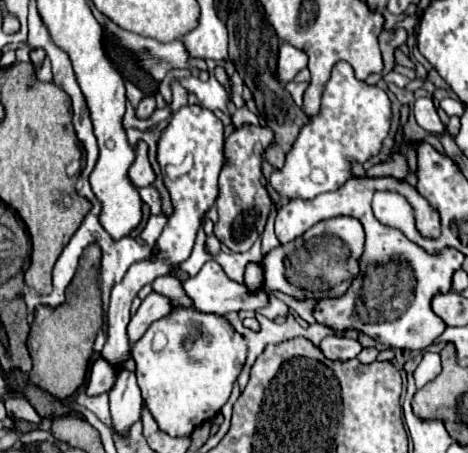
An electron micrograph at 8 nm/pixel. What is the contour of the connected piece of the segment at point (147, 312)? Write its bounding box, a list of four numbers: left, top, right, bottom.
[128,292,172,344]

